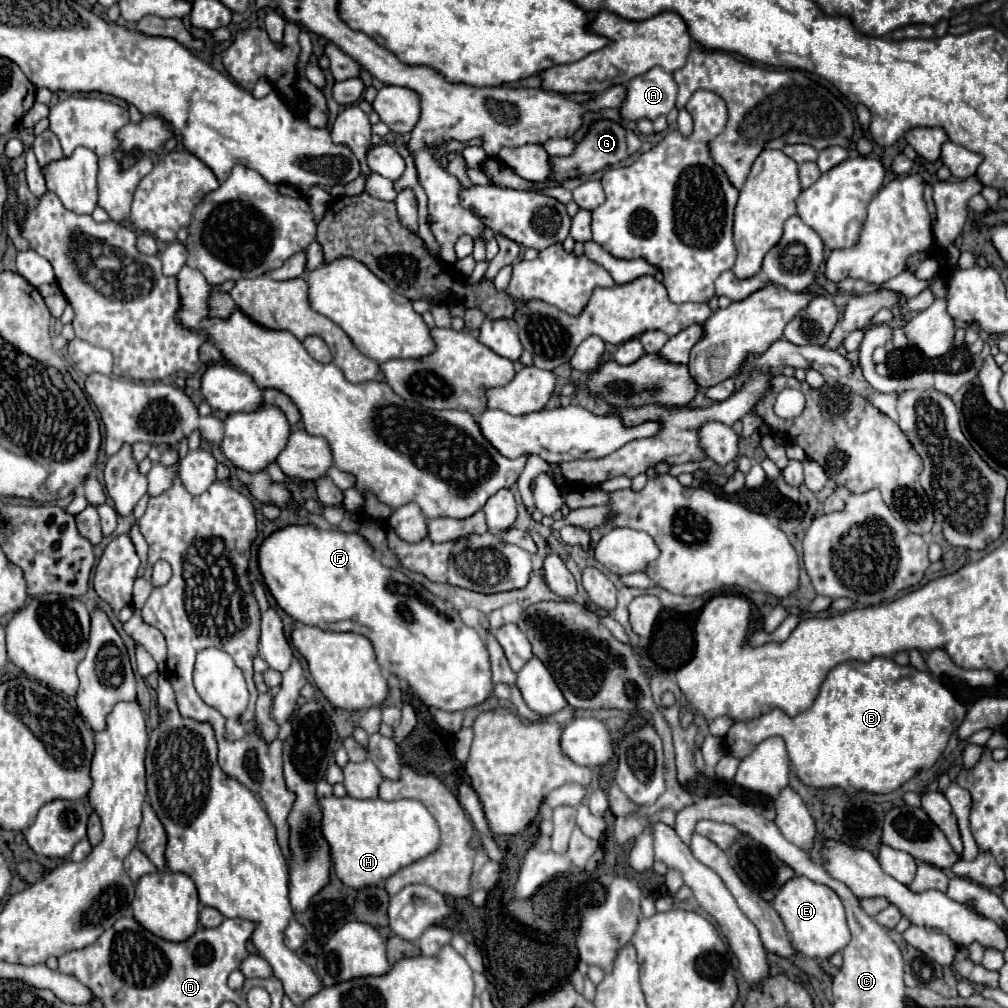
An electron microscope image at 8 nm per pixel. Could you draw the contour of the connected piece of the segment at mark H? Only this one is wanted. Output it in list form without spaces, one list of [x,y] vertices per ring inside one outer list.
[[[320,796],[318,802],[322,806],[322,836],[330,844],[330,858],[336,876],[350,888],[380,884],[382,880],[386,880],[386,876],[398,872],[398,868],[404,868],[406,864],[412,864],[414,860],[420,860],[422,856],[434,852],[434,848],[438,848],[438,824],[418,800],[400,798],[386,802],[382,798],[358,800],[352,796]]]

